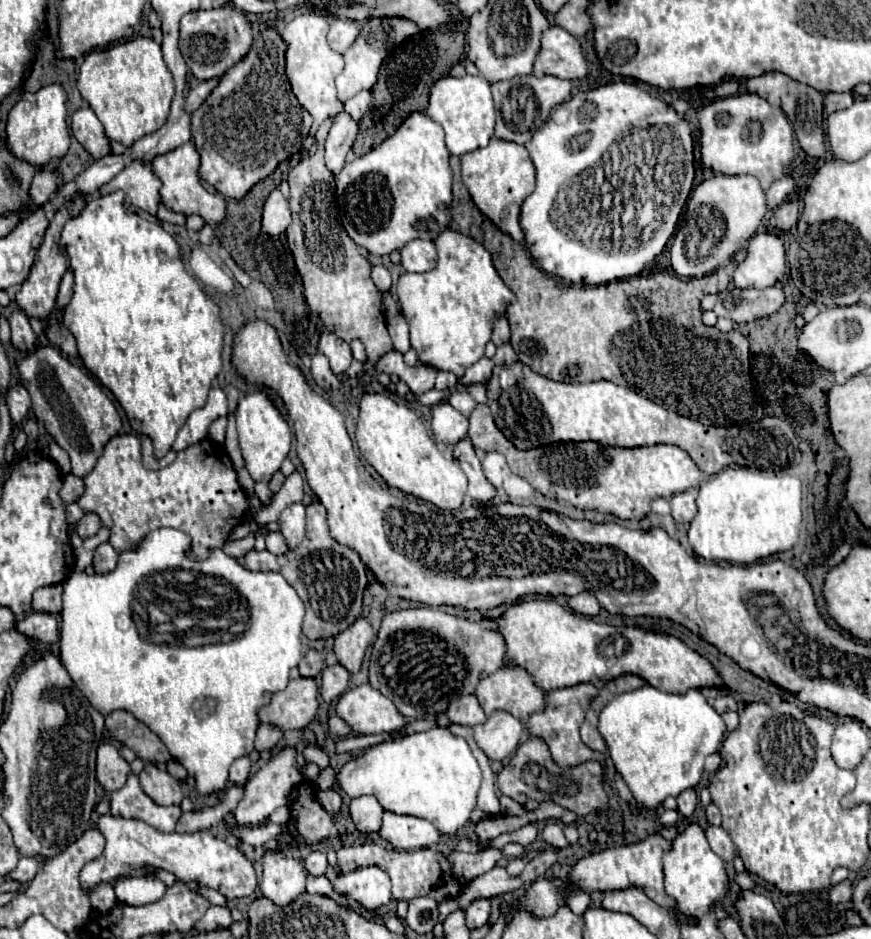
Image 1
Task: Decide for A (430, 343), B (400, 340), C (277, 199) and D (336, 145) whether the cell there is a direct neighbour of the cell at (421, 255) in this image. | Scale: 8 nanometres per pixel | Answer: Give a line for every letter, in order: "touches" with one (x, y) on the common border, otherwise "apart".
A: touches (430, 269)
B: apart
C: apart
D: apart

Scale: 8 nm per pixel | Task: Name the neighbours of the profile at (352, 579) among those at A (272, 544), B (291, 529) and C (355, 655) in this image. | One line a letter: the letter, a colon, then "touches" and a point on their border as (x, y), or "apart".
A: touches (274, 553)
B: touches (305, 531)
C: touches (349, 626)

